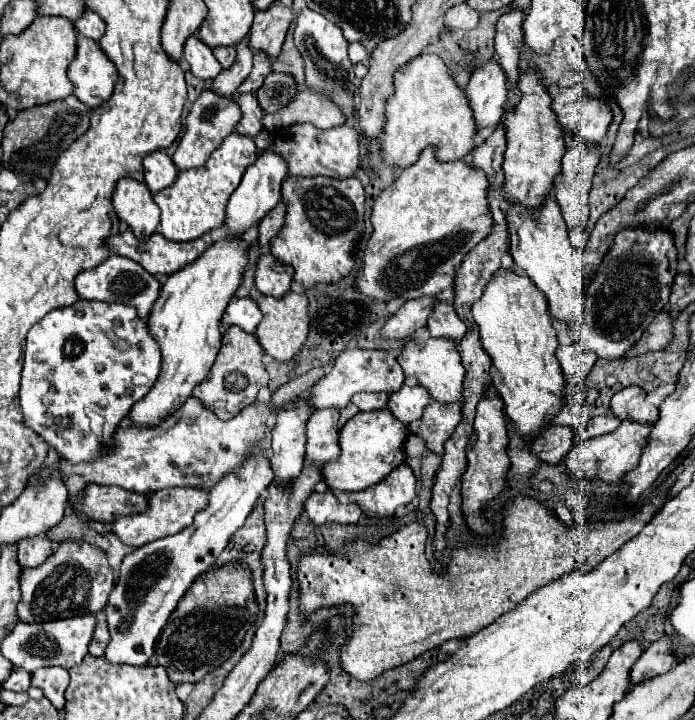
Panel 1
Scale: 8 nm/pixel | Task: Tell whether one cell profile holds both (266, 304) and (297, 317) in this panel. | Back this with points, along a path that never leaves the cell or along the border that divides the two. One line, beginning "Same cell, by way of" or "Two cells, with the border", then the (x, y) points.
Same cell, by way of (278, 314)

